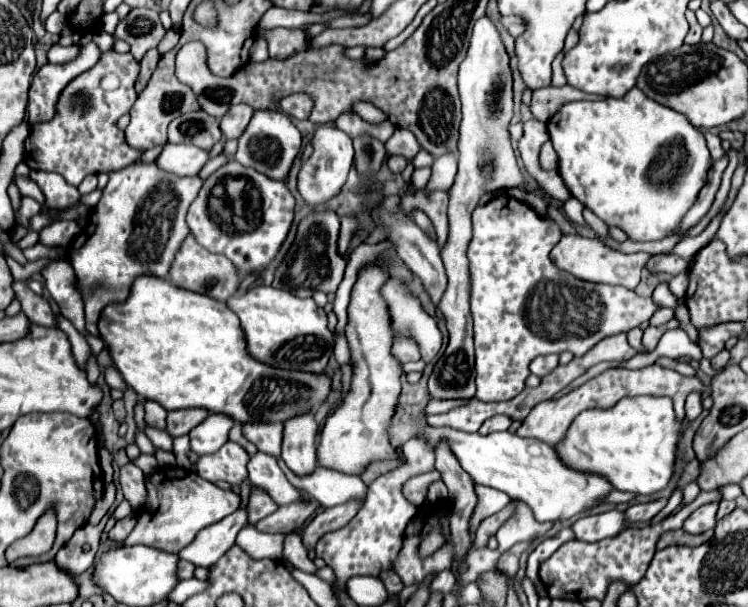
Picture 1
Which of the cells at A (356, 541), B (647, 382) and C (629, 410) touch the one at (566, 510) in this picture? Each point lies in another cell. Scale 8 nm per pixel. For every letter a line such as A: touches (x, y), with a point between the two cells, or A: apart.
A: touches (427, 440)
B: touches (536, 438)
C: touches (582, 469)

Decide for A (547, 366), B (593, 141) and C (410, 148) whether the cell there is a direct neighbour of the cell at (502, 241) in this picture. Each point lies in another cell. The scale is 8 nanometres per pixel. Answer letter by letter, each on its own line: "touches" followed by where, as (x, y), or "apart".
A: touches (539, 356)
B: apart
C: apart

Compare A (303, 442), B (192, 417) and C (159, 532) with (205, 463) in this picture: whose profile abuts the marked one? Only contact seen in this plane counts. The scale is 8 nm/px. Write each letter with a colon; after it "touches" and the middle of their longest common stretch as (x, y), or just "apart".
A: apart
B: apart
C: touches (204, 478)

